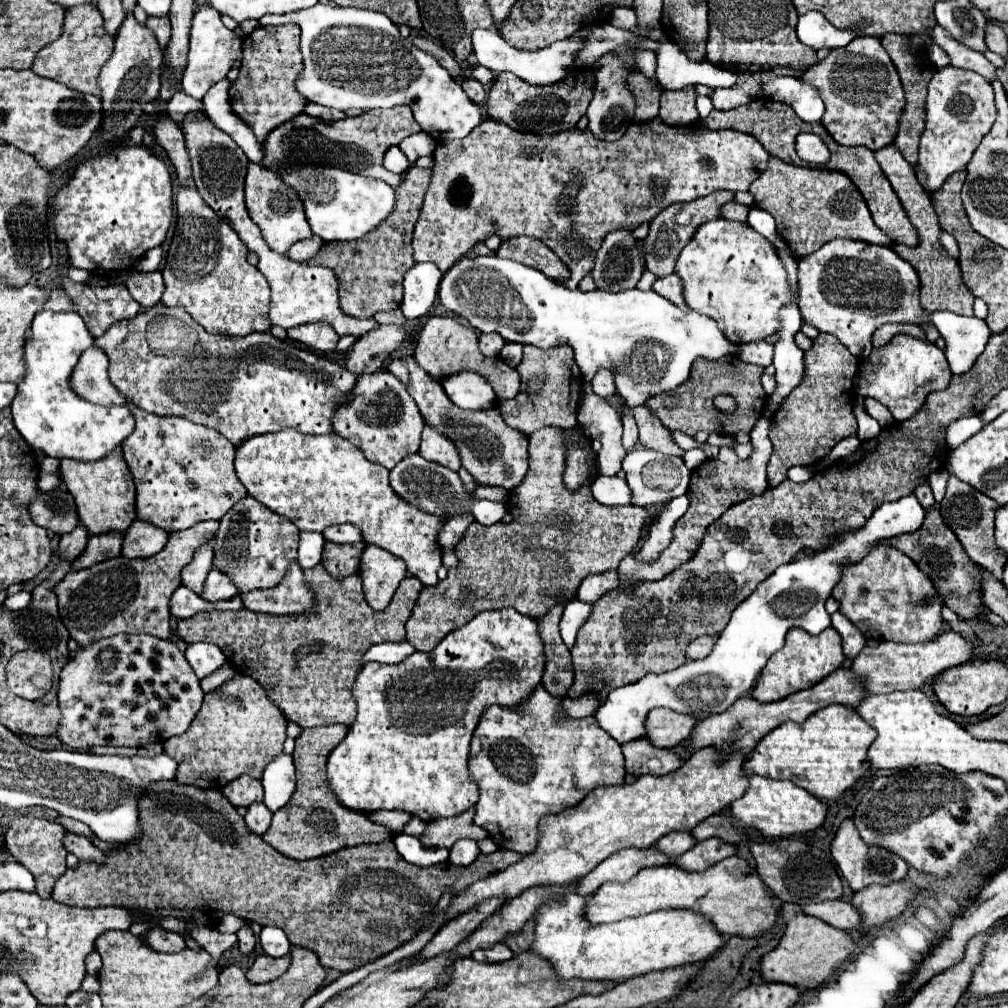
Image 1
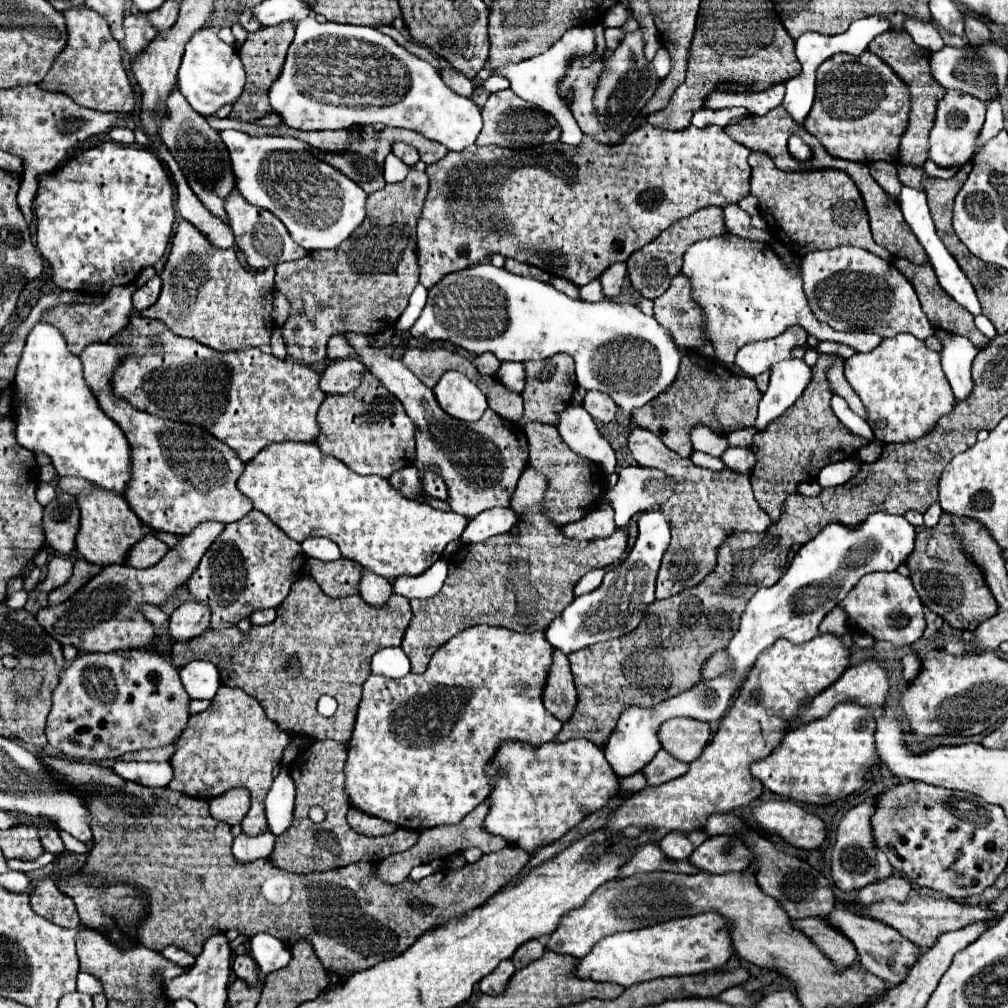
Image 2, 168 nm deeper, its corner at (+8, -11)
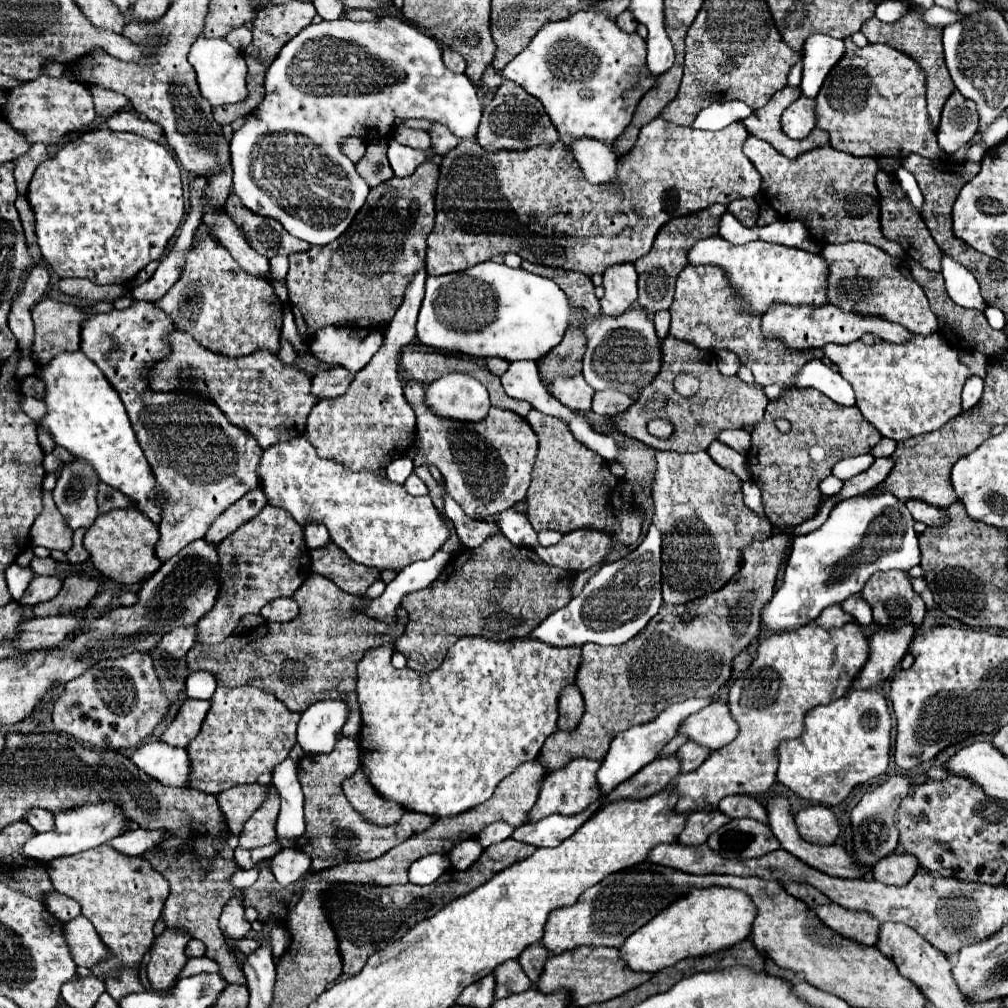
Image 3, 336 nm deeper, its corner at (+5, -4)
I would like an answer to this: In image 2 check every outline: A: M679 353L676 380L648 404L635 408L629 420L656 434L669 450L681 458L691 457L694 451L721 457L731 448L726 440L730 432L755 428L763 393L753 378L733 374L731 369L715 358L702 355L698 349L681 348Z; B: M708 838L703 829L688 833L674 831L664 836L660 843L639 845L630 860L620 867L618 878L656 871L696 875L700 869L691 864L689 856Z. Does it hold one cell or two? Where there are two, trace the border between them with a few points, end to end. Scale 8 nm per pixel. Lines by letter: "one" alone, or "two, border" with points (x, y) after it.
A: two, border (725, 436), (718, 434), (703, 423), (696, 424), (689, 432), (690, 442), (694, 450)
B: two, border (658, 843), (657, 845), (672, 859), (688, 859)

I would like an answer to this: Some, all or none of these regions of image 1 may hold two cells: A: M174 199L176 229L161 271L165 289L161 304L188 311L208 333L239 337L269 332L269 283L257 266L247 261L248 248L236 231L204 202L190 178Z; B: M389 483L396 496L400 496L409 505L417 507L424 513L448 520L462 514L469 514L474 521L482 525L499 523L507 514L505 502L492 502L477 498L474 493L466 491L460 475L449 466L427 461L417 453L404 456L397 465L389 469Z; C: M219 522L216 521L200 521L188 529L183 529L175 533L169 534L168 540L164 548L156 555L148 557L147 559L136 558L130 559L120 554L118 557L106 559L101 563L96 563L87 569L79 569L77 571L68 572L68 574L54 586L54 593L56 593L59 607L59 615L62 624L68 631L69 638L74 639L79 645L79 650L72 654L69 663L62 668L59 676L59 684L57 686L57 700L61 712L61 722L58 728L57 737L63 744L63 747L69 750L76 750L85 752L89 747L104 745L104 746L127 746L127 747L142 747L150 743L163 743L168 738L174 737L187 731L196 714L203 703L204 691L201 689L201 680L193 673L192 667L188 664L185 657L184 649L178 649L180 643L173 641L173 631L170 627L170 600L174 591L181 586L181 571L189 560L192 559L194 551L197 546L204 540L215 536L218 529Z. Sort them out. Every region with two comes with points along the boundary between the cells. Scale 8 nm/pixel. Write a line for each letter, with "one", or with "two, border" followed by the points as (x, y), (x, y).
A: one
B: one
C: two, border (171, 639), (147, 633), (119, 632), (112, 636), (100, 638), (80, 648)

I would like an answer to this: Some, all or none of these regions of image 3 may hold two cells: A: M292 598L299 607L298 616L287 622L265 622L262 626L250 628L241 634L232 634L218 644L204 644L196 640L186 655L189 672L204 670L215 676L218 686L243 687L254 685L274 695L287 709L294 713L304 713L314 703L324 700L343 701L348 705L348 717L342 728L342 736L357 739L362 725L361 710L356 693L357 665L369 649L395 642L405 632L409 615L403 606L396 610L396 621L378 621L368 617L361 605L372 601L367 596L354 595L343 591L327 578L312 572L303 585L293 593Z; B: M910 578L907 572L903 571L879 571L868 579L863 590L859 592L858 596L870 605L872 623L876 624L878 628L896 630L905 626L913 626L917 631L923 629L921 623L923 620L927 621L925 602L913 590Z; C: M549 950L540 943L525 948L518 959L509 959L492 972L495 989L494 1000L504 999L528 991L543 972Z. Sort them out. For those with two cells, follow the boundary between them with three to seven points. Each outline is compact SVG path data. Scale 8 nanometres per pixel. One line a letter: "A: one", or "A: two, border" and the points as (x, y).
A: one
B: one
C: two, border (518, 959), (522, 971), (532, 984)

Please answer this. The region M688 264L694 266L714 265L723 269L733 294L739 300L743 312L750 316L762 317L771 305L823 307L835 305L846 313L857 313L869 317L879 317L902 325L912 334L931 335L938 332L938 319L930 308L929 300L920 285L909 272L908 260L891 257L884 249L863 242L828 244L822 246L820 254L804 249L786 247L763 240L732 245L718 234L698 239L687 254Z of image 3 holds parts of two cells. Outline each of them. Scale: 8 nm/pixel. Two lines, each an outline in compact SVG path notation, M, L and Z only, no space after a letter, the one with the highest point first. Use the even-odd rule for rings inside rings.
M717 234L698 239L691 246L687 260L690 265L714 265L723 269L742 311L750 316L762 317L774 304L816 308L828 305L826 296L828 268L821 254L763 240L732 245Z
M863 242L824 245L820 254L828 268L828 304L846 313L883 318L902 325L912 334L938 332L937 316L930 308L925 292L909 272L907 259L891 257L884 249Z

